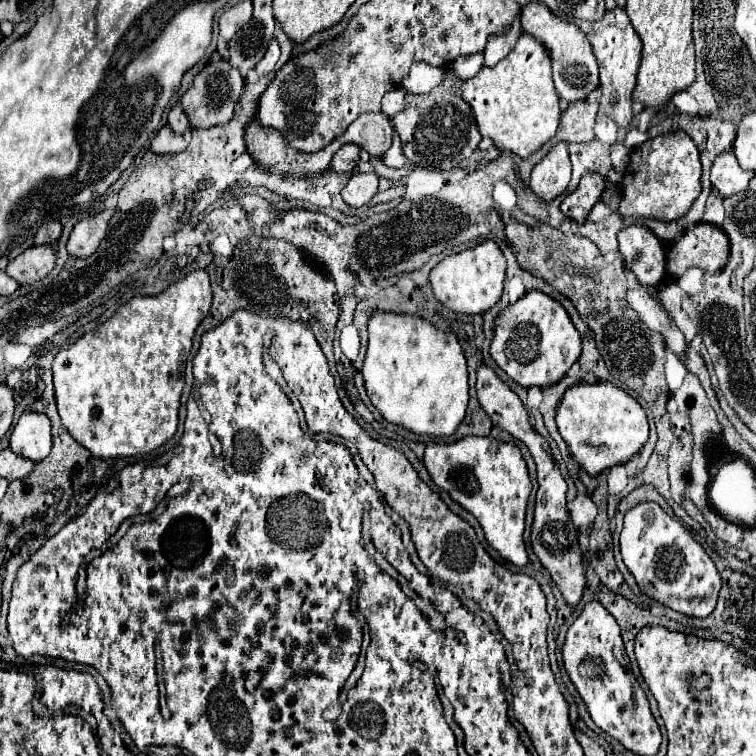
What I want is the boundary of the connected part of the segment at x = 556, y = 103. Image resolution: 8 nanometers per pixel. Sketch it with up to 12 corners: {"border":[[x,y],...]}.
{"border":[[522,33],[460,93],[482,137],[526,159],[556,135],[550,55]]}

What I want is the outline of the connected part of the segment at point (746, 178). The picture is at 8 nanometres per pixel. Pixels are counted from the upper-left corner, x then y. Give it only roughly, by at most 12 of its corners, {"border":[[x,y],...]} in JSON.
{"border":[[734,153],[714,159],[710,179],[722,197],[748,189],[752,171]]}

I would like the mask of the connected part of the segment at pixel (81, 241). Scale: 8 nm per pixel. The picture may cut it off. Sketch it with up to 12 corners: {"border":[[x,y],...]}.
{"border":[[102,211],[78,221],[68,239],[68,255],[86,259],[106,237],[112,217]]}

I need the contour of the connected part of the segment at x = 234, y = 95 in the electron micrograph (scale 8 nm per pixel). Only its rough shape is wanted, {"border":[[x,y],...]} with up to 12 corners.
{"border":[[208,63],[180,99],[192,129],[232,119],[244,79]]}

